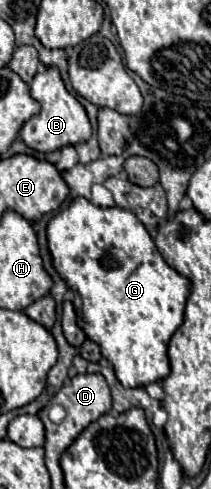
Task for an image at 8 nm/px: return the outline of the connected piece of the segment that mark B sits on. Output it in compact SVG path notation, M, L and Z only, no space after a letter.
M48 66L48 68L42 68L32 84L30 84L30 94L32 98L36 98L40 102L40 112L34 114L24 126L22 126L22 132L20 132L20 138L32 148L32 150L38 150L38 152L54 152L62 146L68 146L68 144L80 144L80 142L86 142L90 136L92 136L92 126L90 126L90 120L88 120L88 114L84 110L84 106L66 90L64 82L62 82L62 76L60 76L60 70L56 70L56 66Z

